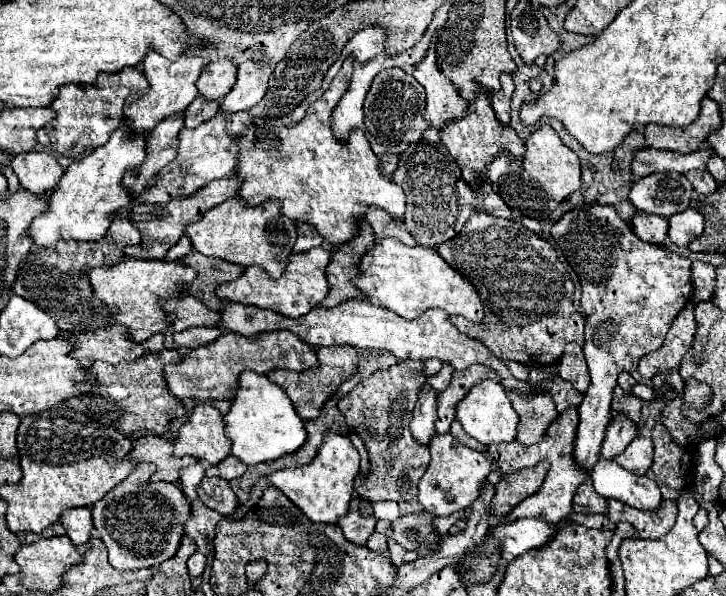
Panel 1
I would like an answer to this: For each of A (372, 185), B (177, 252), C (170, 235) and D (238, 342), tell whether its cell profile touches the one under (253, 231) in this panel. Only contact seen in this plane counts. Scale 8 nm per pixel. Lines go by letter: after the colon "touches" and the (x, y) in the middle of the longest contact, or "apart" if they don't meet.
A: touches (268, 200)
B: touches (190, 241)
C: touches (207, 211)
D: apart

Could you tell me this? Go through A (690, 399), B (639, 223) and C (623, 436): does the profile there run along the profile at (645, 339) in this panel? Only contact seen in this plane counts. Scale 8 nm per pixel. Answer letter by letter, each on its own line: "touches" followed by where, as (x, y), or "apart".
A: apart
B: touches (642, 239)
C: touches (604, 437)

